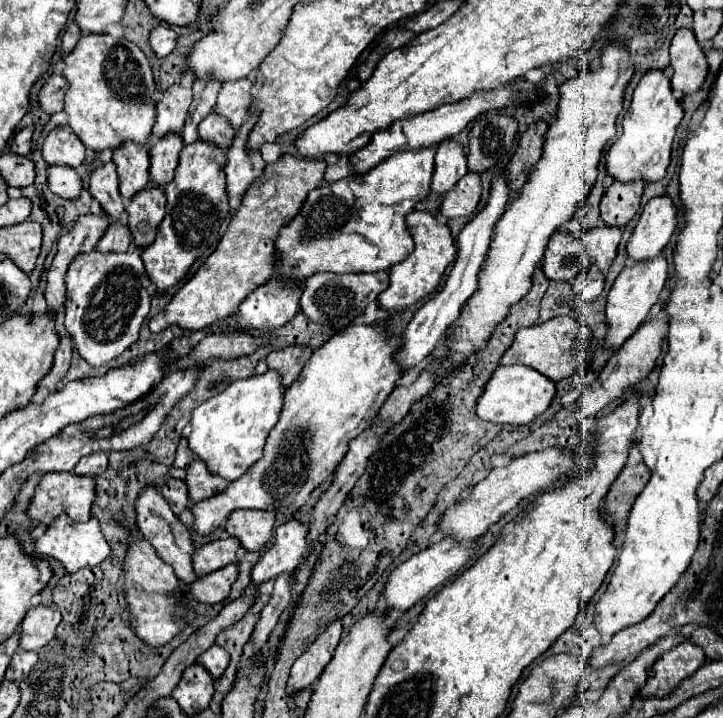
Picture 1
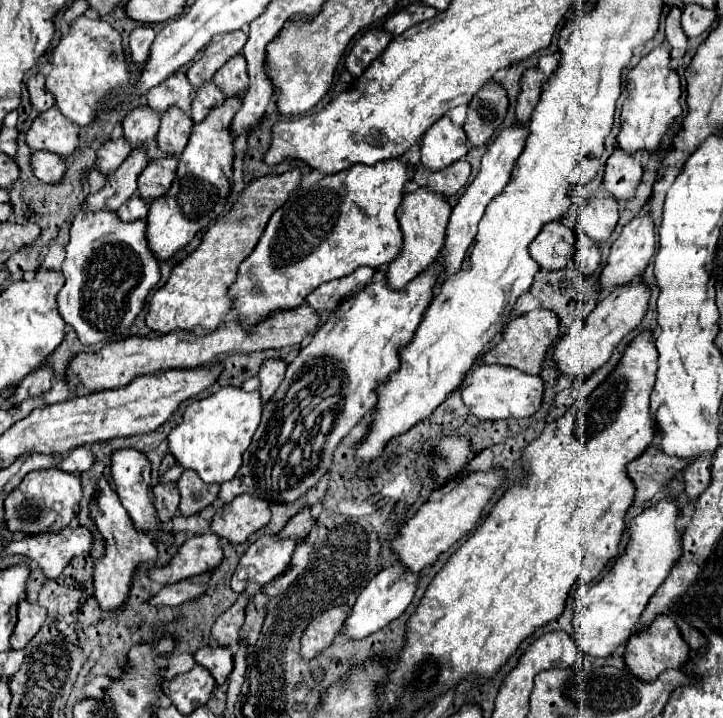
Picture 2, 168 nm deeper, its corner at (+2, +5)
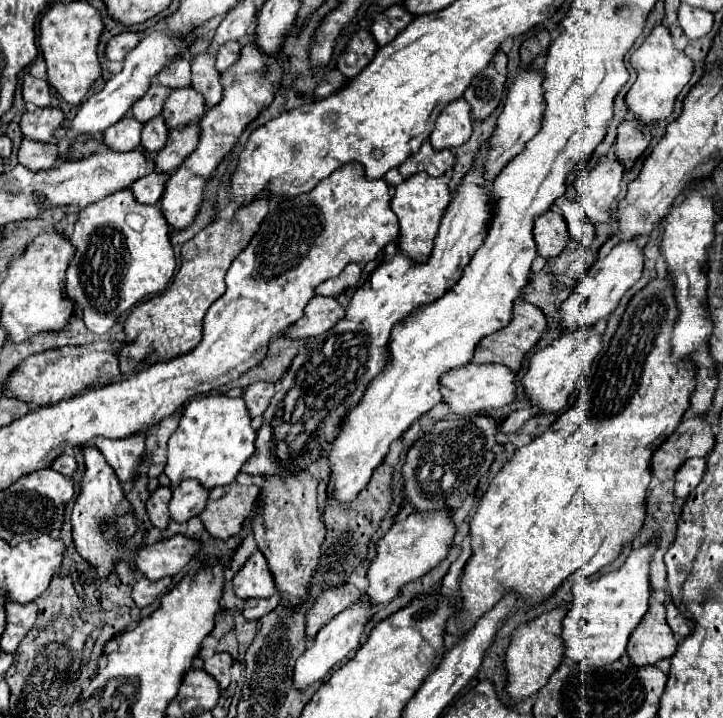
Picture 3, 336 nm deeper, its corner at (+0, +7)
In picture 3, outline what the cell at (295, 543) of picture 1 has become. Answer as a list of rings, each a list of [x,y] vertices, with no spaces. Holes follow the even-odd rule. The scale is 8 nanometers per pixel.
[[[256,549],[246,565],[238,571],[234,577],[234,591],[240,599],[252,599],[252,597],[272,597],[276,593],[274,579],[270,575],[270,569],[266,565],[266,559]]]

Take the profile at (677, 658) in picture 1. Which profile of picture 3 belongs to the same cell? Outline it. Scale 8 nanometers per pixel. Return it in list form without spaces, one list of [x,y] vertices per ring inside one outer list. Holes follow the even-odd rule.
[[[652,601],[646,617],[642,617],[634,633],[630,635],[626,651],[636,667],[656,665],[660,659],[674,655],[678,643],[664,619],[664,611],[666,609],[662,601]]]

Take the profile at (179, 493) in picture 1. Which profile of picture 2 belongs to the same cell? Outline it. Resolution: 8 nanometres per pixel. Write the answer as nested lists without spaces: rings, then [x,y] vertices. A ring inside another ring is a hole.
[[[158,483],[152,489],[154,503],[158,509],[158,517],[164,525],[170,523],[170,519],[178,513],[178,503],[180,503],[180,491],[176,483]]]

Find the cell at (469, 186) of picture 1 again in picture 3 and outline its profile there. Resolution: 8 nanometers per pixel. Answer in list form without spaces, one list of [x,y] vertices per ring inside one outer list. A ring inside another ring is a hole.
[[[426,139],[420,147],[418,153],[414,153],[410,159],[406,159],[398,171],[402,177],[410,177],[418,171],[426,171],[428,175],[432,177],[440,177],[444,173],[450,173],[452,167],[454,167],[454,161],[456,157],[448,151],[448,149],[440,149],[440,151],[434,151],[434,147],[430,145],[430,141]]]

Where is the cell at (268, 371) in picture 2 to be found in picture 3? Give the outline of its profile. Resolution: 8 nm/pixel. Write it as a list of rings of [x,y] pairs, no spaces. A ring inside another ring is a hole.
[[[262,381],[262,383],[254,383],[250,387],[244,389],[242,393],[242,399],[246,401],[246,407],[248,407],[248,413],[252,417],[258,417],[258,415],[264,415],[264,411],[268,409],[268,403],[274,395],[274,389],[276,385],[270,383],[270,381]]]

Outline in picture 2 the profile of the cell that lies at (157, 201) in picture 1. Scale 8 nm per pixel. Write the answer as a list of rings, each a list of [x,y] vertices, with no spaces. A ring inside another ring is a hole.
[[[178,157],[152,159],[148,163],[148,167],[140,173],[138,195],[144,201],[160,199],[162,195],[166,195],[168,189],[170,189],[170,185],[172,185],[172,179],[174,179],[176,165],[178,165]]]

